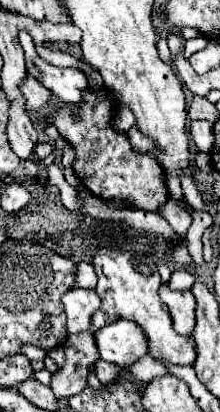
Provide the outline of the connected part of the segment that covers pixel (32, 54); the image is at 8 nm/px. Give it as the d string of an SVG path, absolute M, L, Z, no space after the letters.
M21 30L19 32L19 42L25 50L25 60L27 60L27 72L41 80L55 96L59 96L67 104L81 104L83 100L83 90L89 88L87 74L79 68L57 68L51 66L49 62L41 60L39 54L35 52L31 34Z

